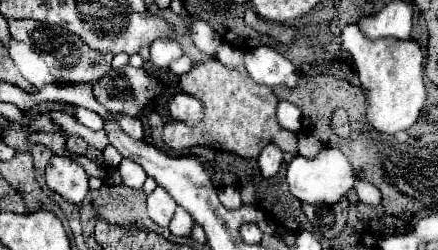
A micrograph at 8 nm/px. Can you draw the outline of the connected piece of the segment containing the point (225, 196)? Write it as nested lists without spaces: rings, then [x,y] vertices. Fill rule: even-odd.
[[[235,186],[221,188],[221,190],[219,190],[219,200],[221,200],[221,204],[223,204],[225,208],[237,210],[237,208],[241,206],[241,192],[239,192],[239,188],[235,188]]]

